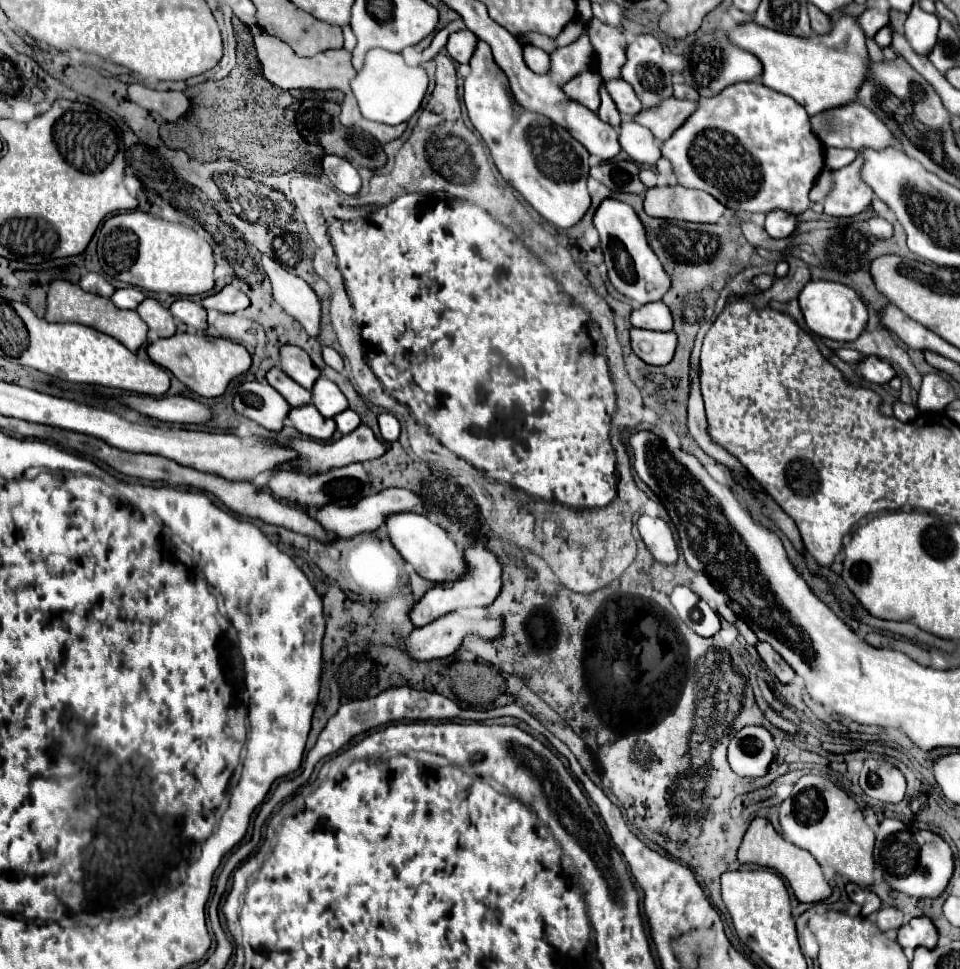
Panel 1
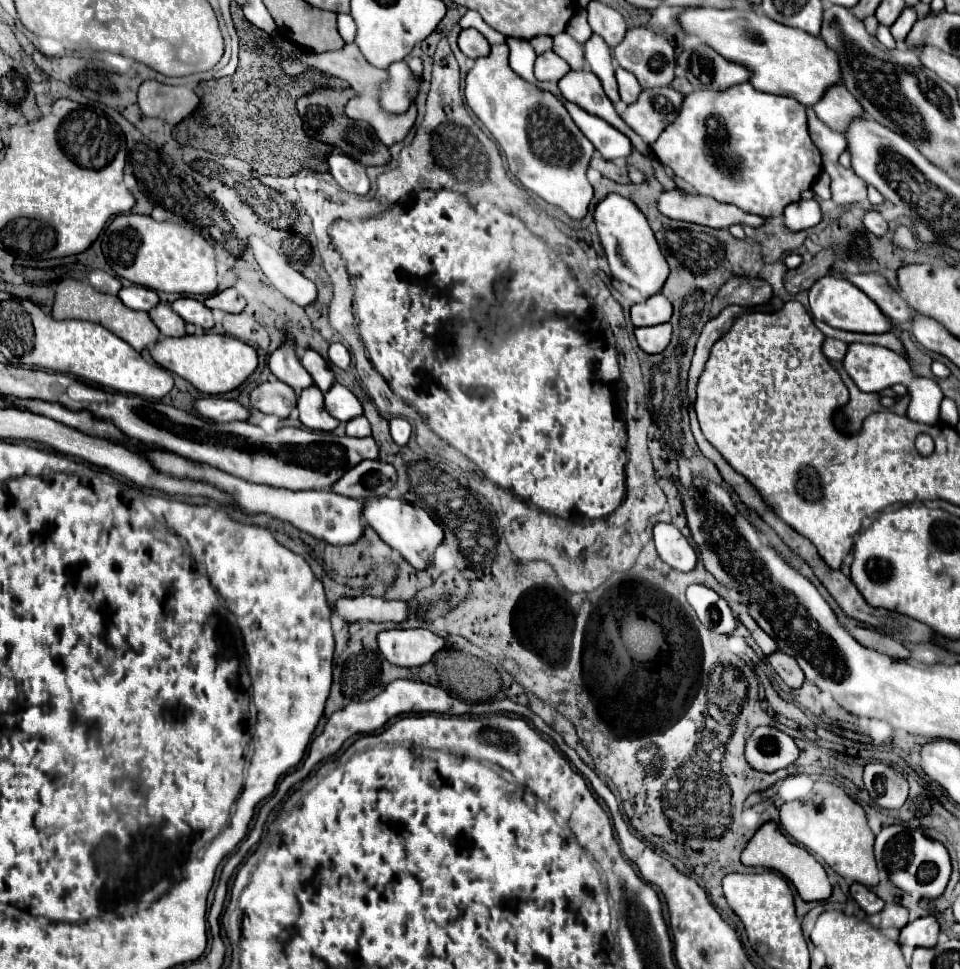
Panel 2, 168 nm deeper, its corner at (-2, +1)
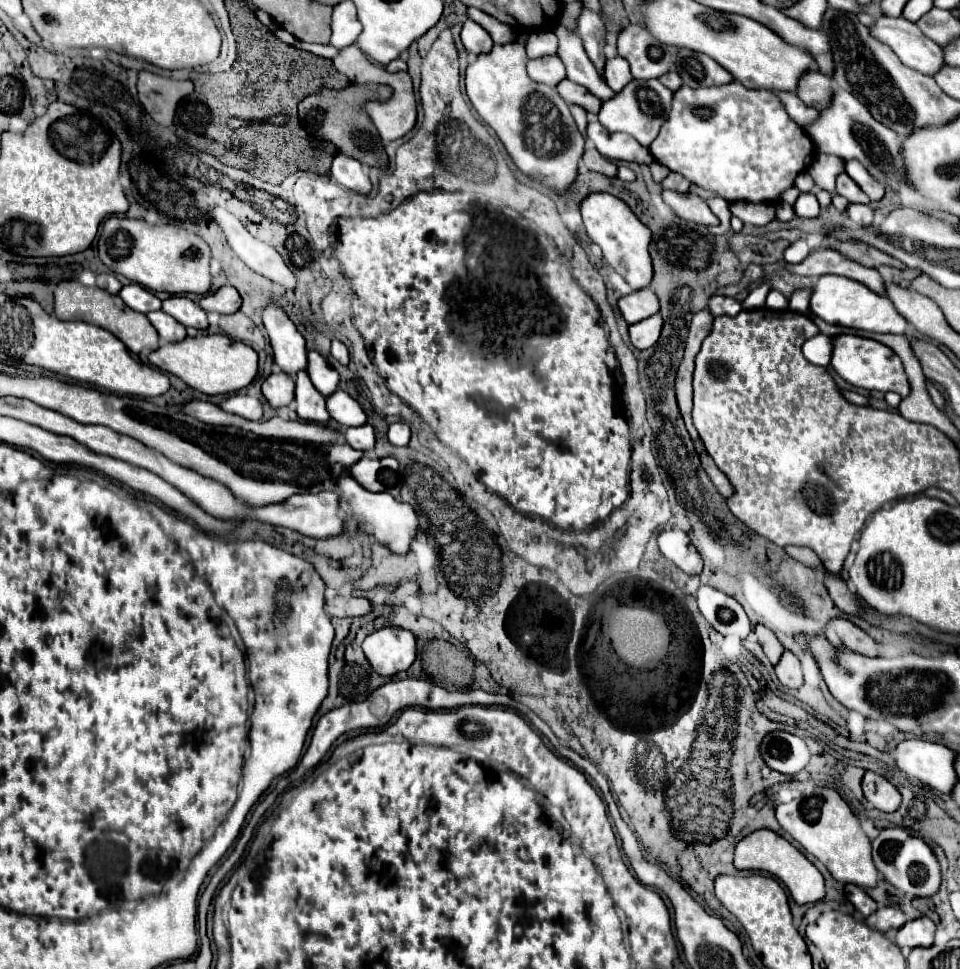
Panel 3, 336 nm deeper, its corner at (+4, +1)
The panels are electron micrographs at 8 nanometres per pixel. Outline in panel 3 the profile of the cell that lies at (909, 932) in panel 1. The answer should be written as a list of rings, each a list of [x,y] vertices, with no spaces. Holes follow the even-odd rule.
[[[927,916],[911,920],[901,926],[897,932],[897,946],[899,948],[915,948],[915,946],[931,946],[935,934],[935,922]]]

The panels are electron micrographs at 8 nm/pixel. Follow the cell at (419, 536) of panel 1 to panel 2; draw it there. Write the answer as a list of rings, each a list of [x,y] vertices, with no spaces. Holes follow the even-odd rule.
[[[395,498],[369,500],[369,502],[363,504],[363,518],[379,534],[379,538],[385,544],[389,544],[393,550],[397,550],[411,566],[417,566],[419,570],[429,566],[435,548],[443,540],[441,526],[437,526],[421,506],[415,506],[415,504],[411,504],[403,498],[397,498],[397,500]]]

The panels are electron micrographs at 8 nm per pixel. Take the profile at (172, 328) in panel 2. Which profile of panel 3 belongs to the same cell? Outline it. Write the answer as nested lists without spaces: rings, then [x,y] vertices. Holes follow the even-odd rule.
[[[163,310],[159,312],[149,312],[147,314],[149,322],[157,328],[159,336],[165,340],[165,342],[179,342],[183,340],[187,334],[185,334],[185,326],[175,322],[175,318],[171,318],[169,314],[165,314]]]

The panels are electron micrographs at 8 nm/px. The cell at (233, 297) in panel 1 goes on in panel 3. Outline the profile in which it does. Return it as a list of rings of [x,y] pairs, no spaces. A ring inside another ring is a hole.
[[[223,286],[215,294],[203,296],[199,306],[207,312],[213,310],[213,312],[219,312],[219,314],[233,314],[241,306],[241,296],[233,286]]]

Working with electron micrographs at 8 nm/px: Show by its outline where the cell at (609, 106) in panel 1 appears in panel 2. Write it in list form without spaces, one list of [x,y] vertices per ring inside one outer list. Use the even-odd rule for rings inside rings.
[[[593,34],[585,42],[585,60],[587,68],[601,80],[605,94],[613,104],[619,104],[621,98],[617,94],[617,82],[615,82],[615,68],[613,68],[613,52],[605,44],[605,40],[599,34]]]

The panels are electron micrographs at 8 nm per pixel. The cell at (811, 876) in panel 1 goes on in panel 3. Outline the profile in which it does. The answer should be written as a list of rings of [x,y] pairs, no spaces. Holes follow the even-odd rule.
[[[757,830],[749,836],[745,836],[737,846],[735,846],[735,866],[739,870],[765,870],[773,876],[777,876],[787,890],[791,892],[793,900],[797,904],[809,904],[817,902],[825,896],[825,880],[821,872],[795,848],[791,846],[783,836],[775,834],[773,830]]]

